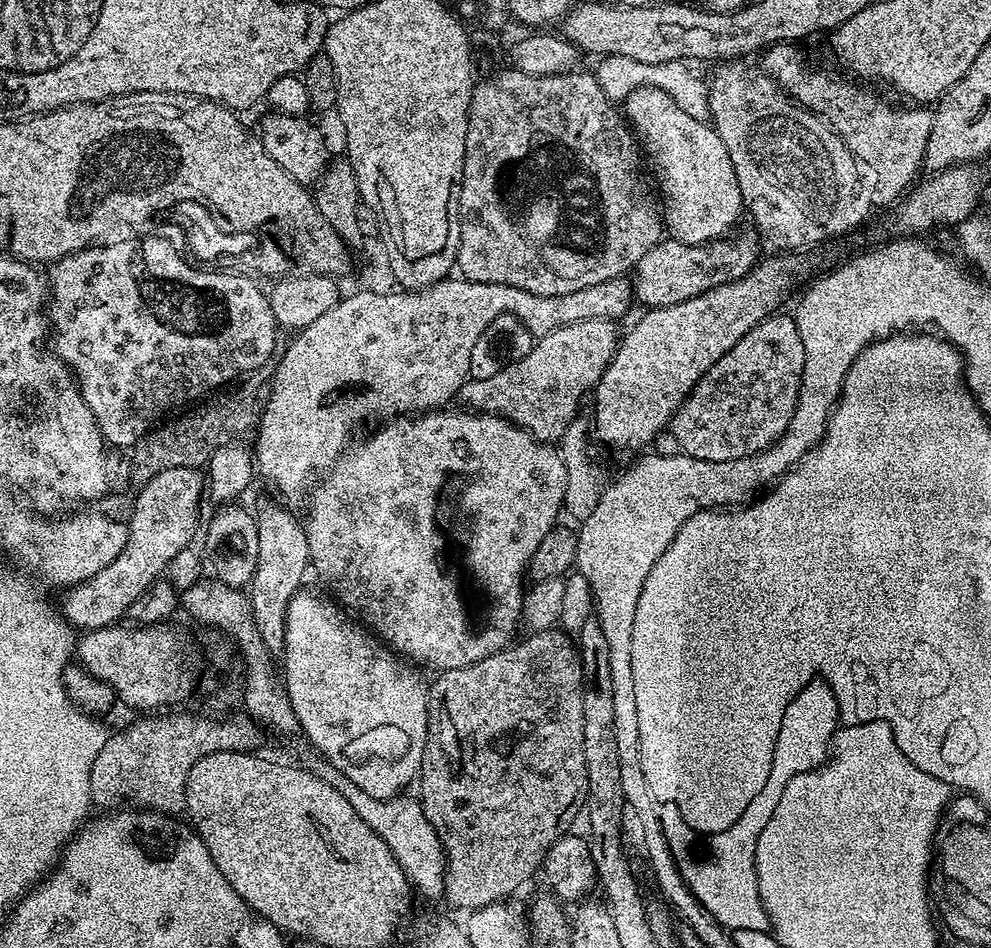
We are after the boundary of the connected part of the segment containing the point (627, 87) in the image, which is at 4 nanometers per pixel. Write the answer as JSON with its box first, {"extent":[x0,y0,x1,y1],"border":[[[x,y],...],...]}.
{"extent":[594,55,711,123],"border":[[[612,55],[603,57],[594,70],[594,75],[602,86],[602,90],[609,99],[620,102],[630,95],[636,87],[650,87],[662,90],[674,99],[676,105],[681,106],[691,117],[707,123],[711,119],[708,100],[708,84],[692,72],[692,66],[682,60],[664,63],[635,63],[634,58],[626,55]]]}

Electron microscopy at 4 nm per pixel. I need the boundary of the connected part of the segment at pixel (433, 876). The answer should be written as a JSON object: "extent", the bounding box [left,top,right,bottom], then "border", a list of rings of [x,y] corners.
{"extent":[350,791,444,900],"border":[[[357,791],[351,793],[350,799],[358,818],[362,818],[362,822],[366,822],[366,826],[370,826],[370,830],[374,830],[374,834],[386,844],[390,854],[394,854],[413,889],[432,900],[441,899],[444,896],[444,847],[430,826],[419,799],[412,797],[411,800],[408,794],[401,794],[391,800],[379,800]]]}

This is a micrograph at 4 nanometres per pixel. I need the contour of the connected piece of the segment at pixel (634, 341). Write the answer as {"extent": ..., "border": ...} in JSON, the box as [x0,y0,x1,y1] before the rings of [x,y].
{"extent":[594,254,808,454],"border":[[[772,254],[767,258],[761,259],[751,272],[747,272],[742,278],[738,278],[734,282],[726,282],[722,286],[718,286],[714,290],[706,290],[702,294],[698,294],[694,298],[690,298],[686,302],[678,302],[674,306],[662,306],[661,308],[649,308],[643,314],[644,317],[629,330],[628,333],[619,337],[616,353],[612,355],[612,360],[606,366],[606,370],[602,374],[602,378],[594,389],[594,397],[596,396],[596,428],[594,424],[594,436],[601,440],[604,444],[609,444],[612,448],[629,448],[632,454],[639,453],[660,431],[667,429],[672,423],[672,416],[680,409],[680,404],[691,392],[694,386],[702,378],[702,374],[706,374],[706,370],[710,370],[710,366],[714,366],[714,362],[718,362],[718,358],[722,358],[730,349],[738,342],[738,338],[742,338],[754,326],[758,326],[766,317],[773,315],[777,311],[776,308],[788,296],[792,284],[796,280],[796,276],[802,275],[808,268],[807,255],[804,254]]]}

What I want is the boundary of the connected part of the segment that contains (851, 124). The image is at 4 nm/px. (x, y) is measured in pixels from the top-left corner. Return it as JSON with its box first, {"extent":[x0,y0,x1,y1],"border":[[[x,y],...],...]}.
{"extent":[763,42,932,205],"border":[[[789,42],[763,49],[763,75],[770,77],[779,88],[783,88],[800,107],[814,113],[815,116],[826,118],[828,127],[839,134],[857,161],[867,171],[868,168],[872,171],[872,176],[876,179],[872,188],[870,187],[873,205],[895,205],[917,179],[916,171],[921,171],[926,142],[930,142],[932,112],[924,106],[899,108],[898,105],[875,96],[868,89],[871,87],[835,80],[826,69],[812,68],[811,62],[804,57],[800,48],[803,47]]]}

